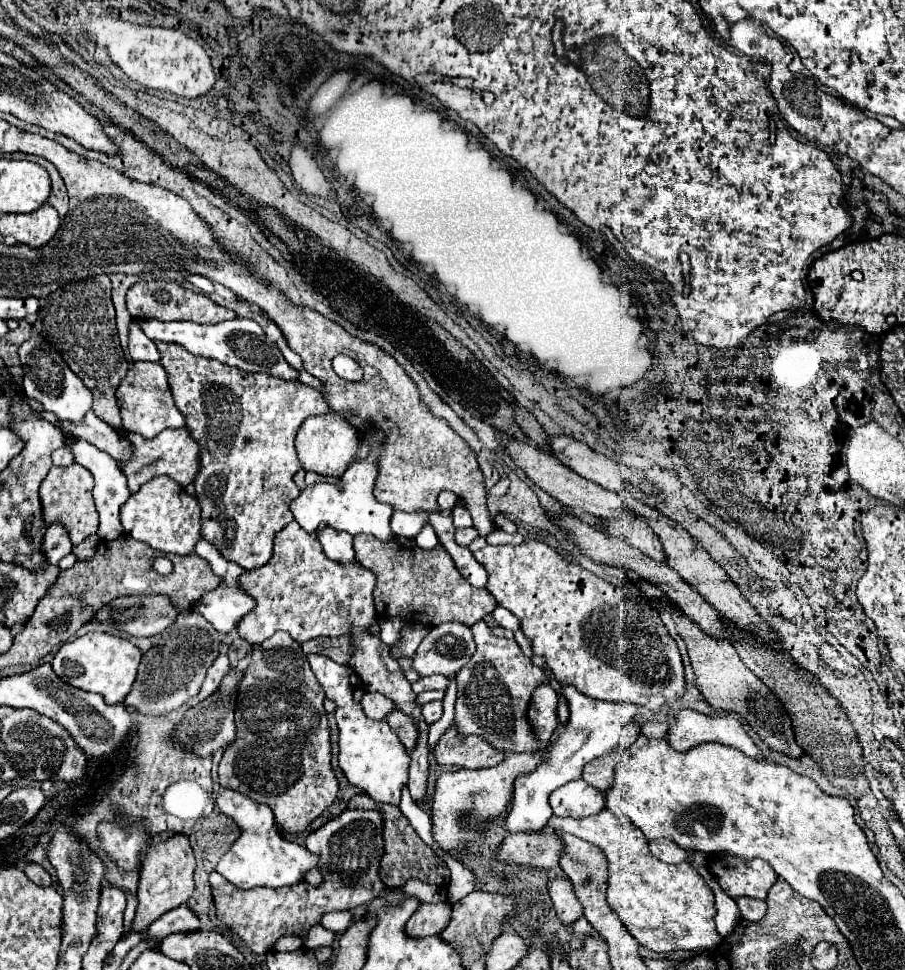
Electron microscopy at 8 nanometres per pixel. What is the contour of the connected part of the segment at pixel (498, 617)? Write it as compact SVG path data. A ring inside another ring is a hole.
M495 607L495 611L493 611L493 617L495 617L495 621L503 627L503 629L509 629L509 631L519 631L519 621L517 621L517 617L515 615L511 615L507 609L503 609L503 607Z

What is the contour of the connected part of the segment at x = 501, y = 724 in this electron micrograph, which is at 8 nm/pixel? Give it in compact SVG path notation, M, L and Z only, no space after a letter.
M485 621L471 627L477 651L469 663L455 675L457 679L457 703L455 703L455 725L463 735L481 735L495 749L509 753L531 753L537 751L535 735L529 729L527 705L531 701L531 689L547 681L545 673L523 655L515 639L499 639L491 635Z

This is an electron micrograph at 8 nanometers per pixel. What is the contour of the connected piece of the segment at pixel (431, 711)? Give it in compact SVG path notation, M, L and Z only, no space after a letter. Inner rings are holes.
M431 701L431 703L423 705L423 717L429 725L435 723L441 715L443 715L443 703L441 701Z

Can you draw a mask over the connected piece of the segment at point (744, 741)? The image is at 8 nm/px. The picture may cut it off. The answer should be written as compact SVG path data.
M683 709L683 711L677 711L673 715L673 723L669 725L669 731L667 731L667 741L669 745L675 749L675 751L687 751L695 745L699 745L701 741L719 741L723 745L729 745L729 747L735 747L739 751L743 751L745 755L749 757L757 757L757 759L763 759L763 753L759 751L759 747L751 741L751 737L745 733L743 725L739 719L731 717L731 715L715 715L715 717L709 717L709 715L703 715L703 713L697 713L697 711L689 711L689 709Z

